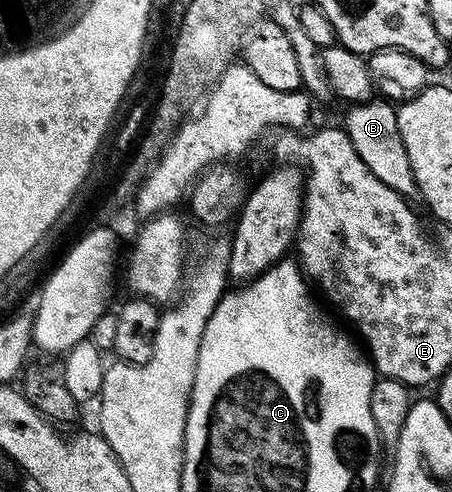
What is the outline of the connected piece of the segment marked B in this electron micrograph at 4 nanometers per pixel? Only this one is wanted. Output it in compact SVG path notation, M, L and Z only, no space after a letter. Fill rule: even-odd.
M375 98L363 104L352 105L345 116L345 132L349 135L352 155L363 158L367 170L386 186L391 186L401 196L413 198L418 195L415 174L407 158L407 146L403 146L403 134L399 134L396 107L388 101Z

